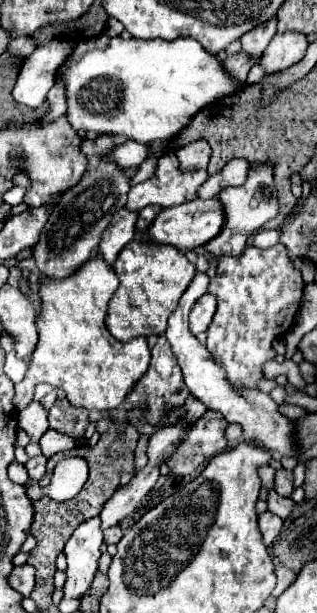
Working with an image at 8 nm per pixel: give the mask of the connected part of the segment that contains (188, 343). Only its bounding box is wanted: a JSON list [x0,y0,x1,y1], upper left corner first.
[166,272,300,458]

